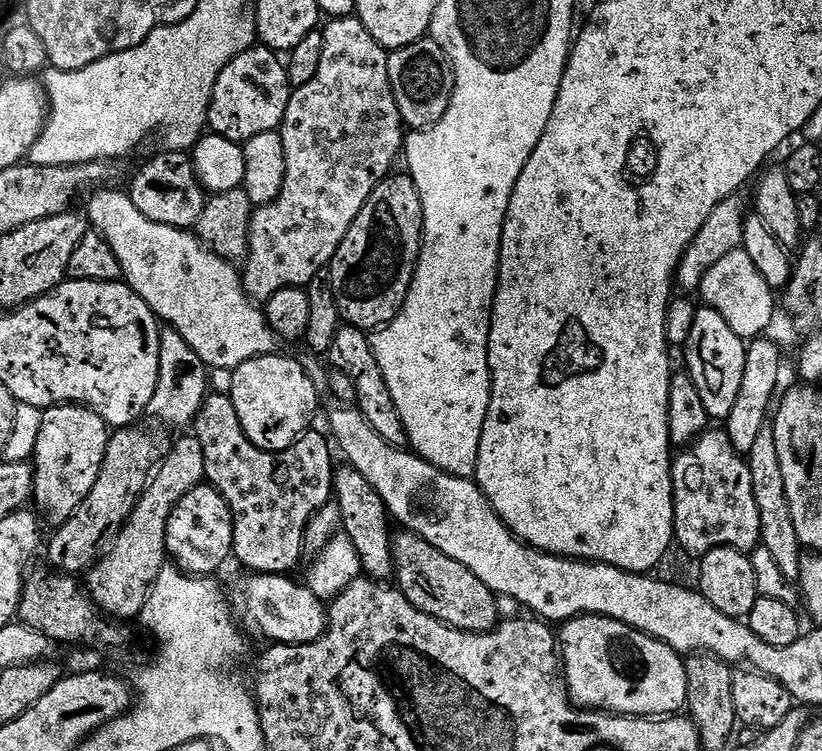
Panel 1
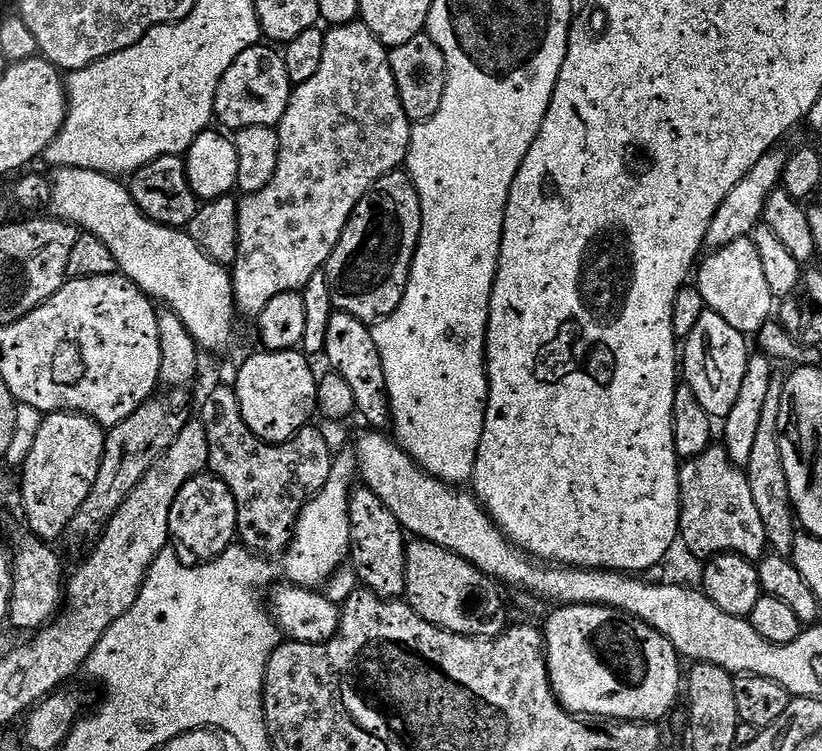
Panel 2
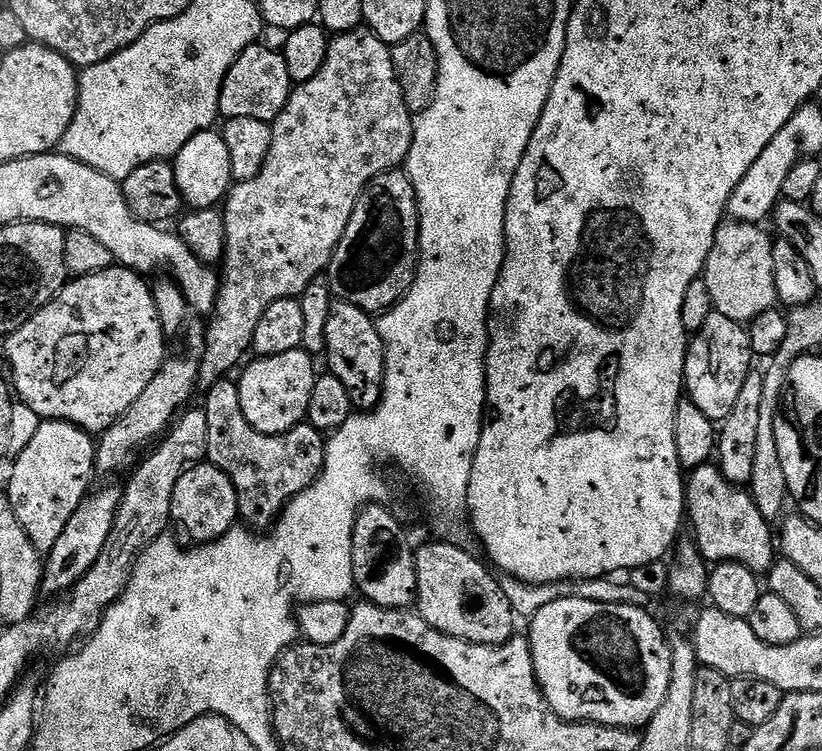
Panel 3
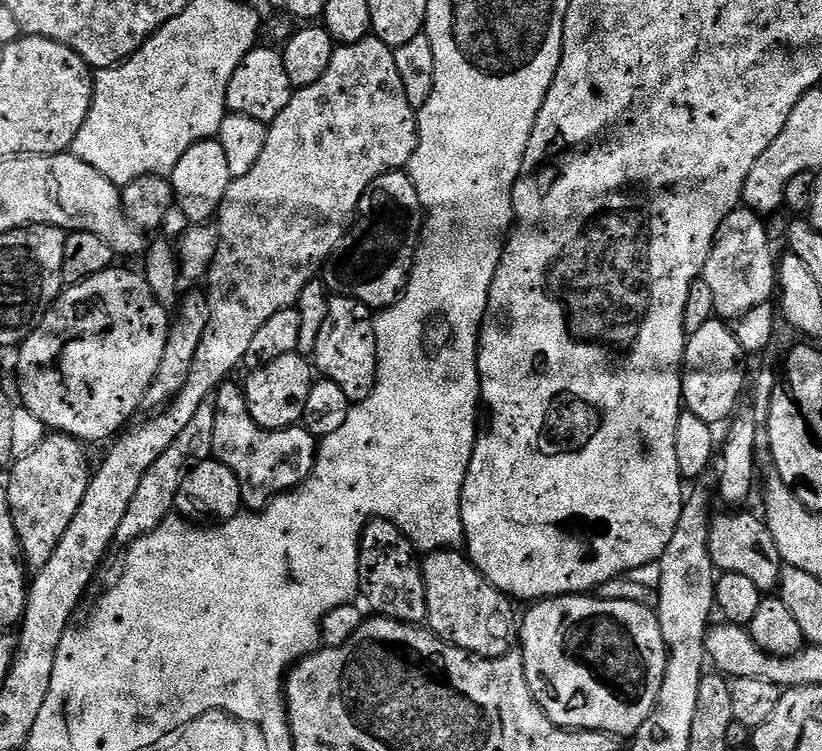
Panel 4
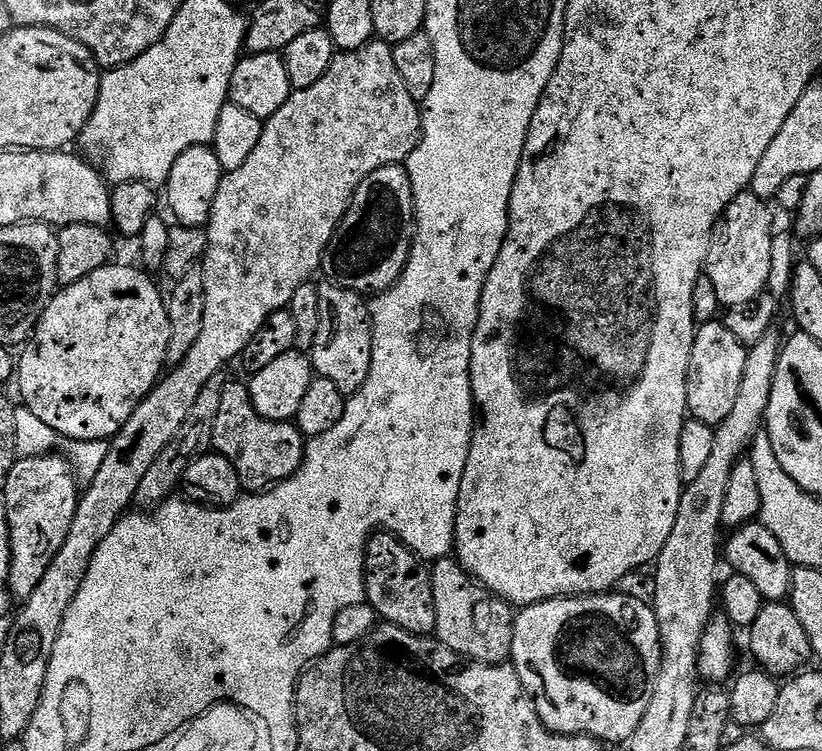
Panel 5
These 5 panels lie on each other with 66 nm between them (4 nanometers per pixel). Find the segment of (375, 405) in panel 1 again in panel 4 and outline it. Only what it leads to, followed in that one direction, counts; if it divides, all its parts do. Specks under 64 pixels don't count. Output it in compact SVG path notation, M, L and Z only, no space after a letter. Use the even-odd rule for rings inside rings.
M329 295L326 322L322 322L322 334L318 334L314 353L314 368L323 379L334 382L346 394L349 405L360 404L376 385L376 321L373 309L349 296Z

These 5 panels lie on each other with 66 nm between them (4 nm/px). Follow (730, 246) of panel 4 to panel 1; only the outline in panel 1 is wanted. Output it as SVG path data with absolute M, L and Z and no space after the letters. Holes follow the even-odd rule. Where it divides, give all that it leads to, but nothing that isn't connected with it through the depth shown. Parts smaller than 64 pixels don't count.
M743 247L736 248L730 254L726 254L726 258L721 258L716 265L710 266L710 274L706 274L706 278L702 278L698 295L704 299L701 301L707 307L722 314L722 318L730 325L730 330L734 330L734 334L738 334L746 342L763 337L767 333L764 331L772 324L772 315L778 312L777 293L770 286L766 286L766 278L762 278L758 266L754 266L750 254L746 254Z

